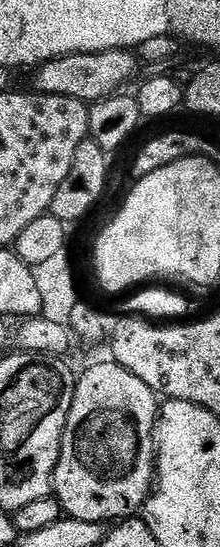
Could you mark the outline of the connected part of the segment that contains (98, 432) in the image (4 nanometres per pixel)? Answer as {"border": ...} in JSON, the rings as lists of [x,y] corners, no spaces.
{"border":[[[114,360],[106,361],[78,375],[73,404],[63,429],[61,452],[55,465],[53,497],[59,502],[60,511],[68,518],[114,524],[124,518],[136,517],[151,496],[157,457],[155,428],[161,402],[149,384],[145,384],[145,380],[137,380],[133,372],[121,368]]]}

